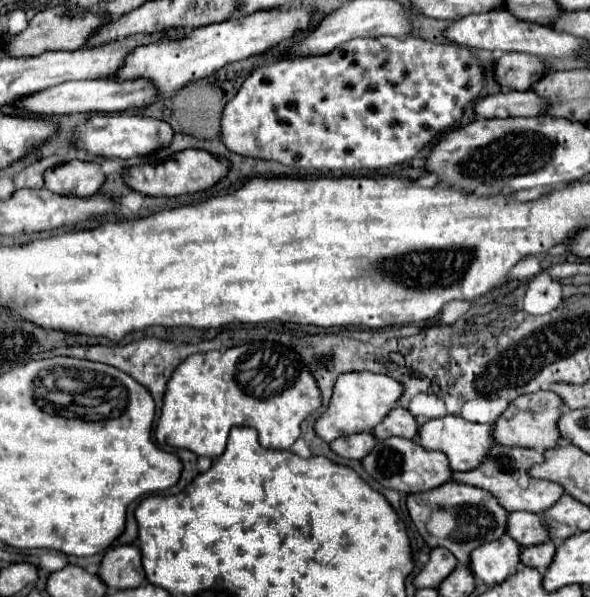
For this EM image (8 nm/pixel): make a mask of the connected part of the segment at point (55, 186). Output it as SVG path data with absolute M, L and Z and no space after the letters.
M69 161L45 171L45 187L57 195L89 197L97 193L105 181L99 163Z

